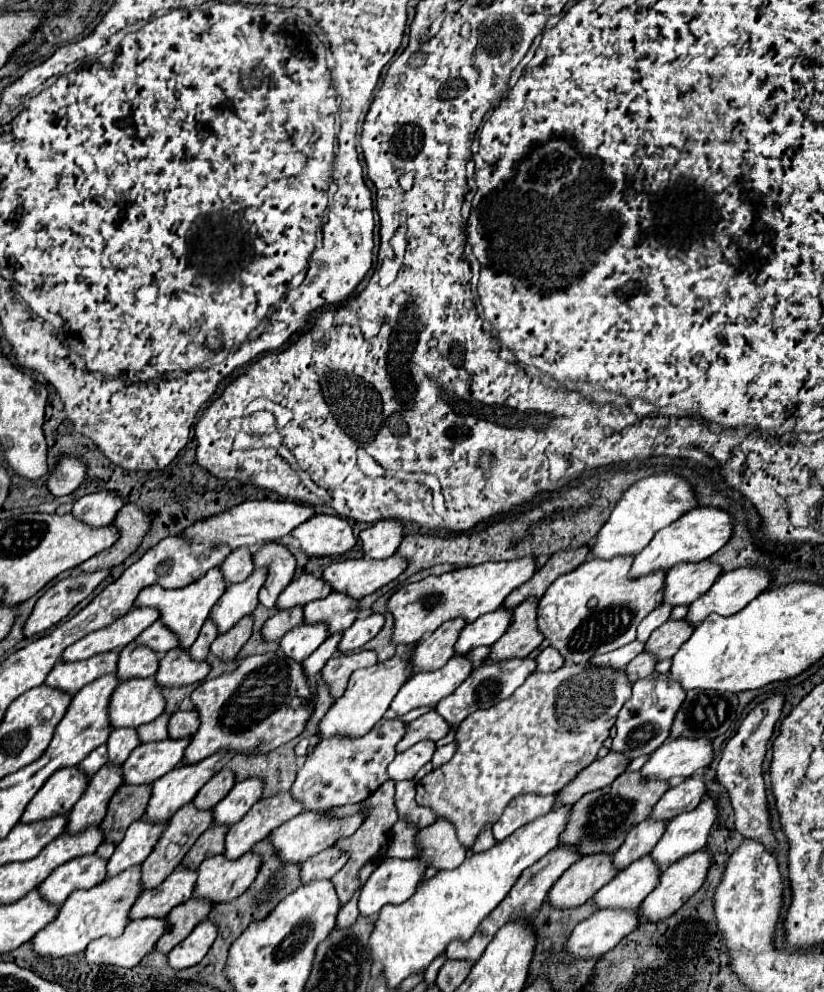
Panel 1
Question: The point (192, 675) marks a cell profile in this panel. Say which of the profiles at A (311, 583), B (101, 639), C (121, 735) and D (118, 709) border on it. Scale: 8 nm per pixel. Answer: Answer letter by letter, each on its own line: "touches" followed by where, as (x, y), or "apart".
A: apart
B: apart
C: apart
D: touches (156, 683)

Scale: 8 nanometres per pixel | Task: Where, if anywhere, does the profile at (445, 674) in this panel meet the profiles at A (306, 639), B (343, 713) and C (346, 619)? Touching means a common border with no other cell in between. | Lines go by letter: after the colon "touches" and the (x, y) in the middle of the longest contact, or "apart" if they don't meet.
A: apart
B: touches (396, 693)
C: apart

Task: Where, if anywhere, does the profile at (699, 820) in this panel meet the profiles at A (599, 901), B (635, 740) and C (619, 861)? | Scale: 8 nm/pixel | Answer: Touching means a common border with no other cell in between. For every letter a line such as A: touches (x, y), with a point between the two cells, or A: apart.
A: touches (654, 863)
B: apart
C: touches (658, 839)

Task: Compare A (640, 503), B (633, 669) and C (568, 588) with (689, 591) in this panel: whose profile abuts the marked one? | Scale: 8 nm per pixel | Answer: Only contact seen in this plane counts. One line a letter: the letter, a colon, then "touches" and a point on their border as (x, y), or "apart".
A: apart
B: apart
C: touches (663, 587)

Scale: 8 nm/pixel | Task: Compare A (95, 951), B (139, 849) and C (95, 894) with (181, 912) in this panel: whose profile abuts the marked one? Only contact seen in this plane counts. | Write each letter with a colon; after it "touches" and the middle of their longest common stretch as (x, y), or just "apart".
A: touches (161, 934)
B: apart
C: apart

